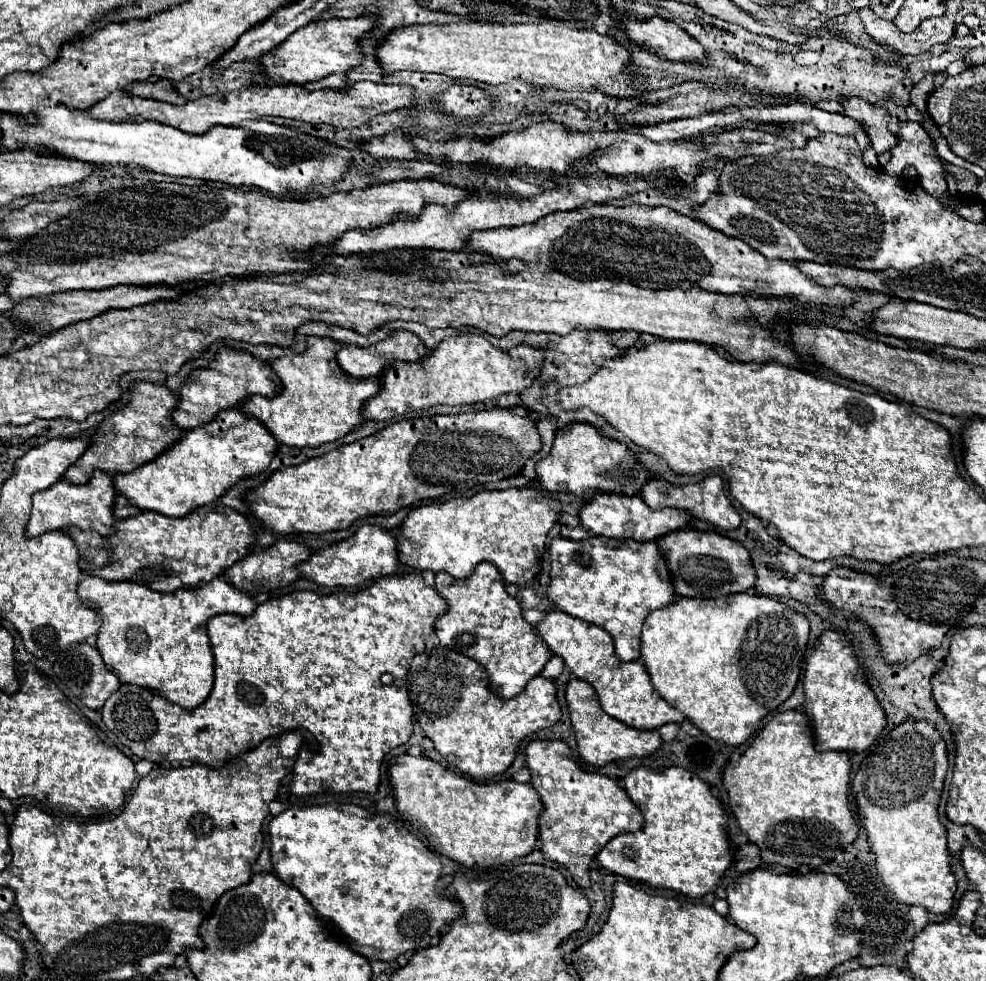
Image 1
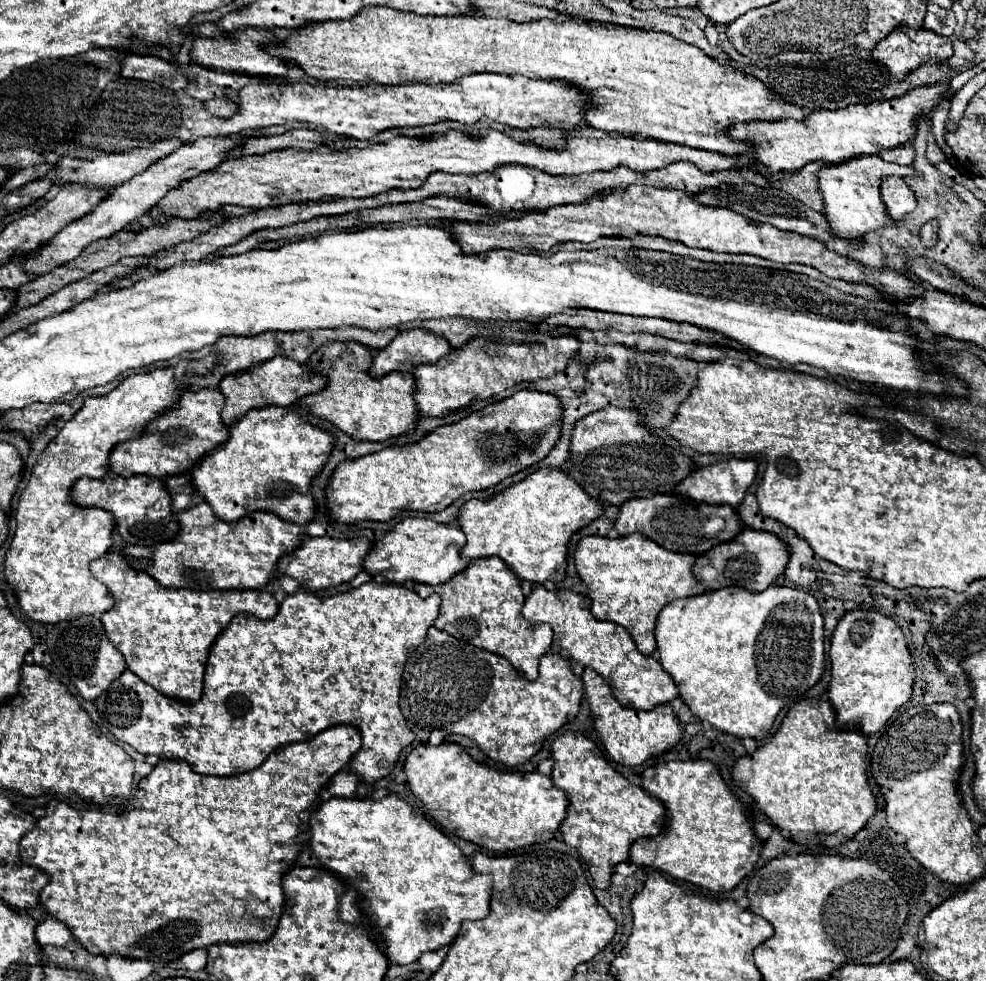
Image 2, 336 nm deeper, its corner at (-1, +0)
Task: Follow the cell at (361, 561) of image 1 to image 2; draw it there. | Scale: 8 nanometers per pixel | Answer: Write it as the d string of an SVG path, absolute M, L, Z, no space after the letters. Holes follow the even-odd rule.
M409 516L401 520L395 530L387 532L379 542L375 542L363 566L373 578L381 578L393 584L445 584L447 580L451 580L451 576L467 568L467 560L463 560L459 554L463 544L465 532L459 528L459 524L439 524L431 518Z

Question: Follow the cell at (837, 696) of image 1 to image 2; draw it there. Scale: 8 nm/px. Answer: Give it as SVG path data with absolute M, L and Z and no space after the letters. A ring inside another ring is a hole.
M855 608L837 624L831 638L829 698L841 726L859 726L865 736L875 734L893 712L909 702L915 684L915 666L897 622L879 612Z

